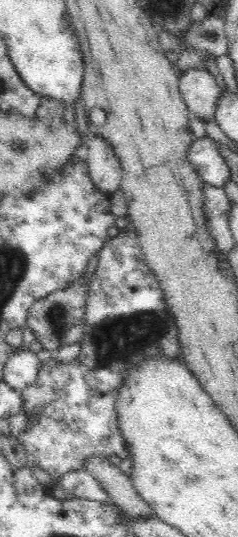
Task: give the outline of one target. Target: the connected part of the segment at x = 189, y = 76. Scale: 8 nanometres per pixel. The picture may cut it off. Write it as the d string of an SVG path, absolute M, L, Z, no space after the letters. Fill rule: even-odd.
M199 68L185 70L179 77L179 92L192 116L203 121L215 118L221 91L209 71Z

